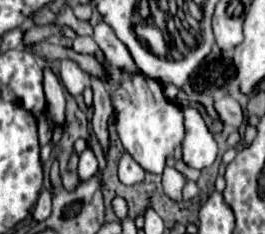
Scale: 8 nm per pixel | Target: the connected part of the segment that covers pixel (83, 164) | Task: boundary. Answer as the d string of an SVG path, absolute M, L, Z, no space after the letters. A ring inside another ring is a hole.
M87 148L87 150L81 154L81 158L79 158L79 180L81 180L81 182L83 182L83 180L89 180L91 176L97 174L97 170L99 170L97 158L95 158L93 150Z

